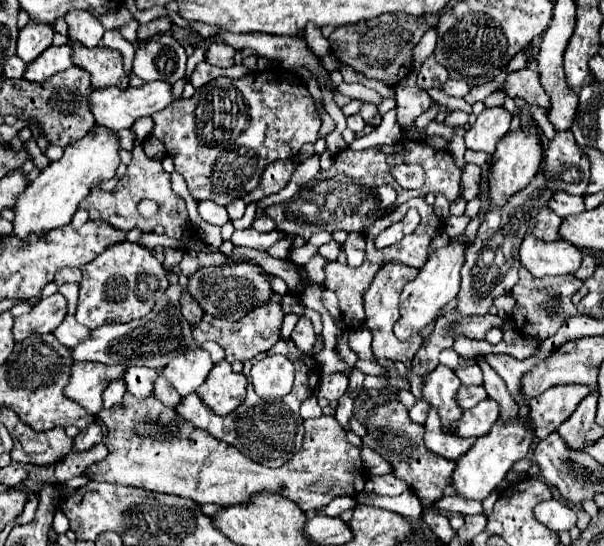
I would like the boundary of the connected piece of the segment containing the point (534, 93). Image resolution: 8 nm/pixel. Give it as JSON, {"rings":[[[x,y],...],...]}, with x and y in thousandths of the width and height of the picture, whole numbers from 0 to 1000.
{"rings":[[[876,123],[859,126],[853,134],[843,134],[836,152],[829,156],[829,167],[836,167],[839,178],[849,178],[849,181],[859,178],[879,192],[892,192],[902,200],[912,196],[912,181],[906,178],[902,163],[896,159],[892,137]]]}

